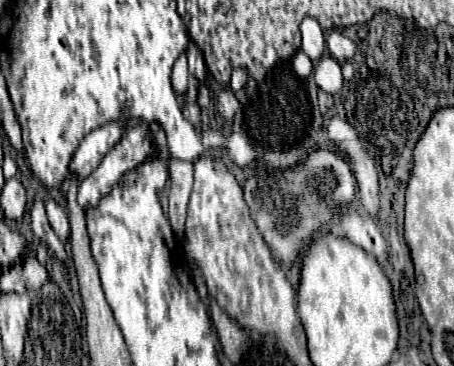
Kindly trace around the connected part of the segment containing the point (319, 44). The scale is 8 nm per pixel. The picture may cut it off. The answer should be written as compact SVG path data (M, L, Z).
M305 19L301 23L301 35L303 35L303 45L301 45L301 51L307 53L307 57L315 63L319 61L319 57L323 55L325 51L325 35L323 35L323 29L319 27L317 21L313 19Z

